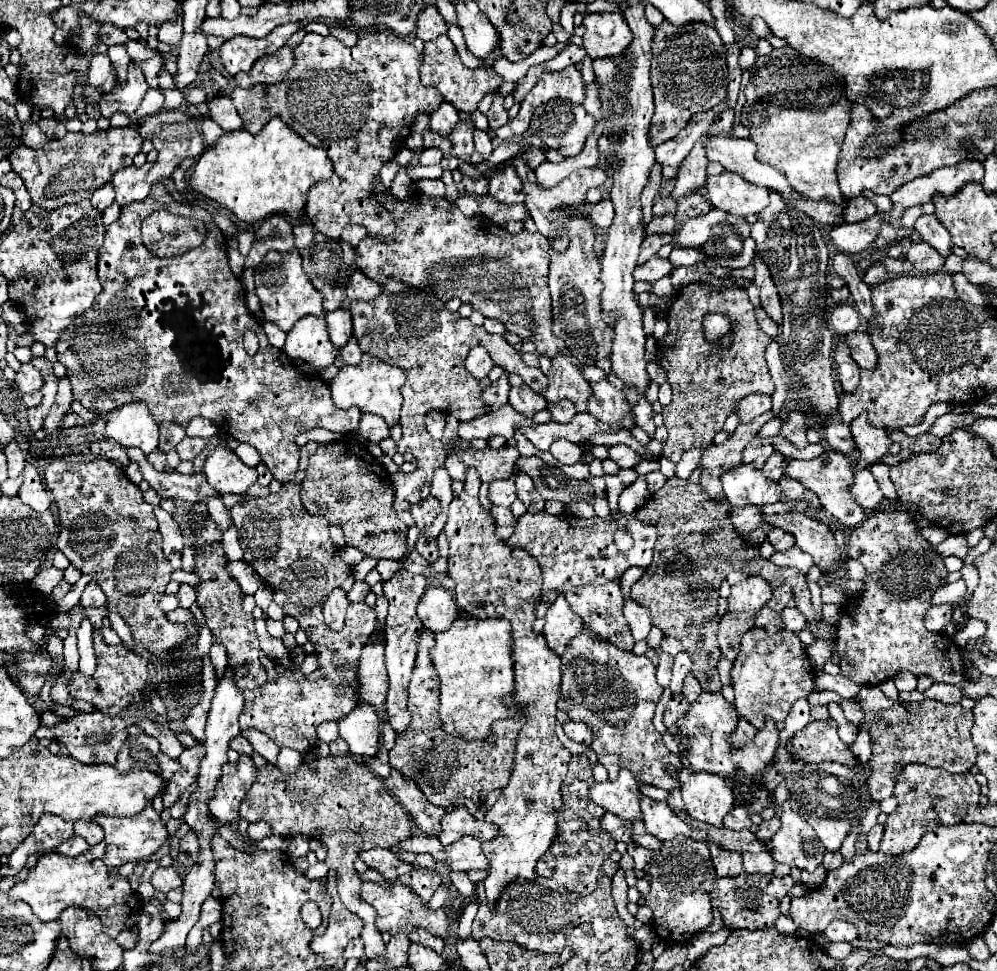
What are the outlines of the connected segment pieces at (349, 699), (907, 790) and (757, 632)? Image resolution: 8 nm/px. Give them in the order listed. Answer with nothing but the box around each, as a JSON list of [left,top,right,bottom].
[[240,660,358,754],[880,764,980,854],[732,628,814,730]]

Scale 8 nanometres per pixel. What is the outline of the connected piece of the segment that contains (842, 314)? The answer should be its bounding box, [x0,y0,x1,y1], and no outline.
[830,304,860,336]

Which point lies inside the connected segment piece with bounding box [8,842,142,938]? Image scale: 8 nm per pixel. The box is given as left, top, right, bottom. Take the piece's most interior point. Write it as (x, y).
(57, 881)

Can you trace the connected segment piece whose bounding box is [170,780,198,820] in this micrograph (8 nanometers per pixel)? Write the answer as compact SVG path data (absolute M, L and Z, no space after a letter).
M198 780L194 782L194 784L190 784L186 790L184 790L184 794L180 794L180 800L178 800L171 808L170 814L173 818L181 820L184 814L188 809L188 798L190 798L190 794L194 792L194 788L196 788L196 784L198 784Z

